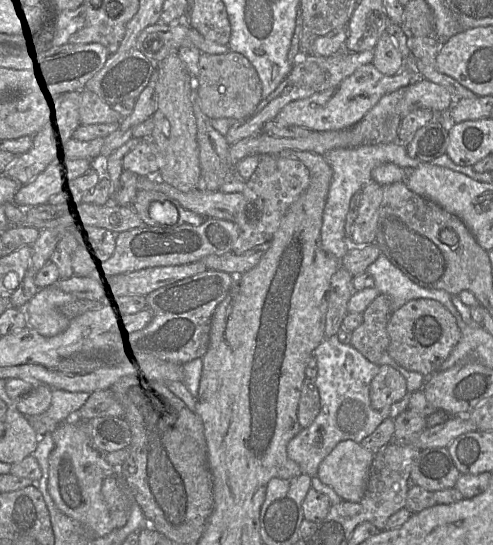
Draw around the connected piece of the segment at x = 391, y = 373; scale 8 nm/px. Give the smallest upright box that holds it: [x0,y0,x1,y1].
[370,365,408,410]

